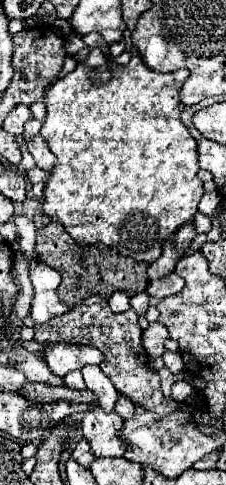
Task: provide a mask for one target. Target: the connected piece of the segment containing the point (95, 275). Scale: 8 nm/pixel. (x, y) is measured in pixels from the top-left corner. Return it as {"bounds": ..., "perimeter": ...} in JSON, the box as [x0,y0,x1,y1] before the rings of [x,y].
{"bounds":[35,222,149,308],"perimeter":[[[49,222],[47,226],[37,230],[37,242],[35,242],[35,254],[37,260],[55,268],[61,274],[61,284],[57,288],[57,296],[63,304],[73,308],[79,304],[79,300],[87,298],[89,294],[97,292],[105,298],[109,298],[113,292],[123,290],[129,296],[135,296],[139,292],[147,290],[149,278],[147,278],[147,268],[149,264],[123,258],[119,252],[115,252],[109,246],[79,246],[63,228],[61,222]]]}

